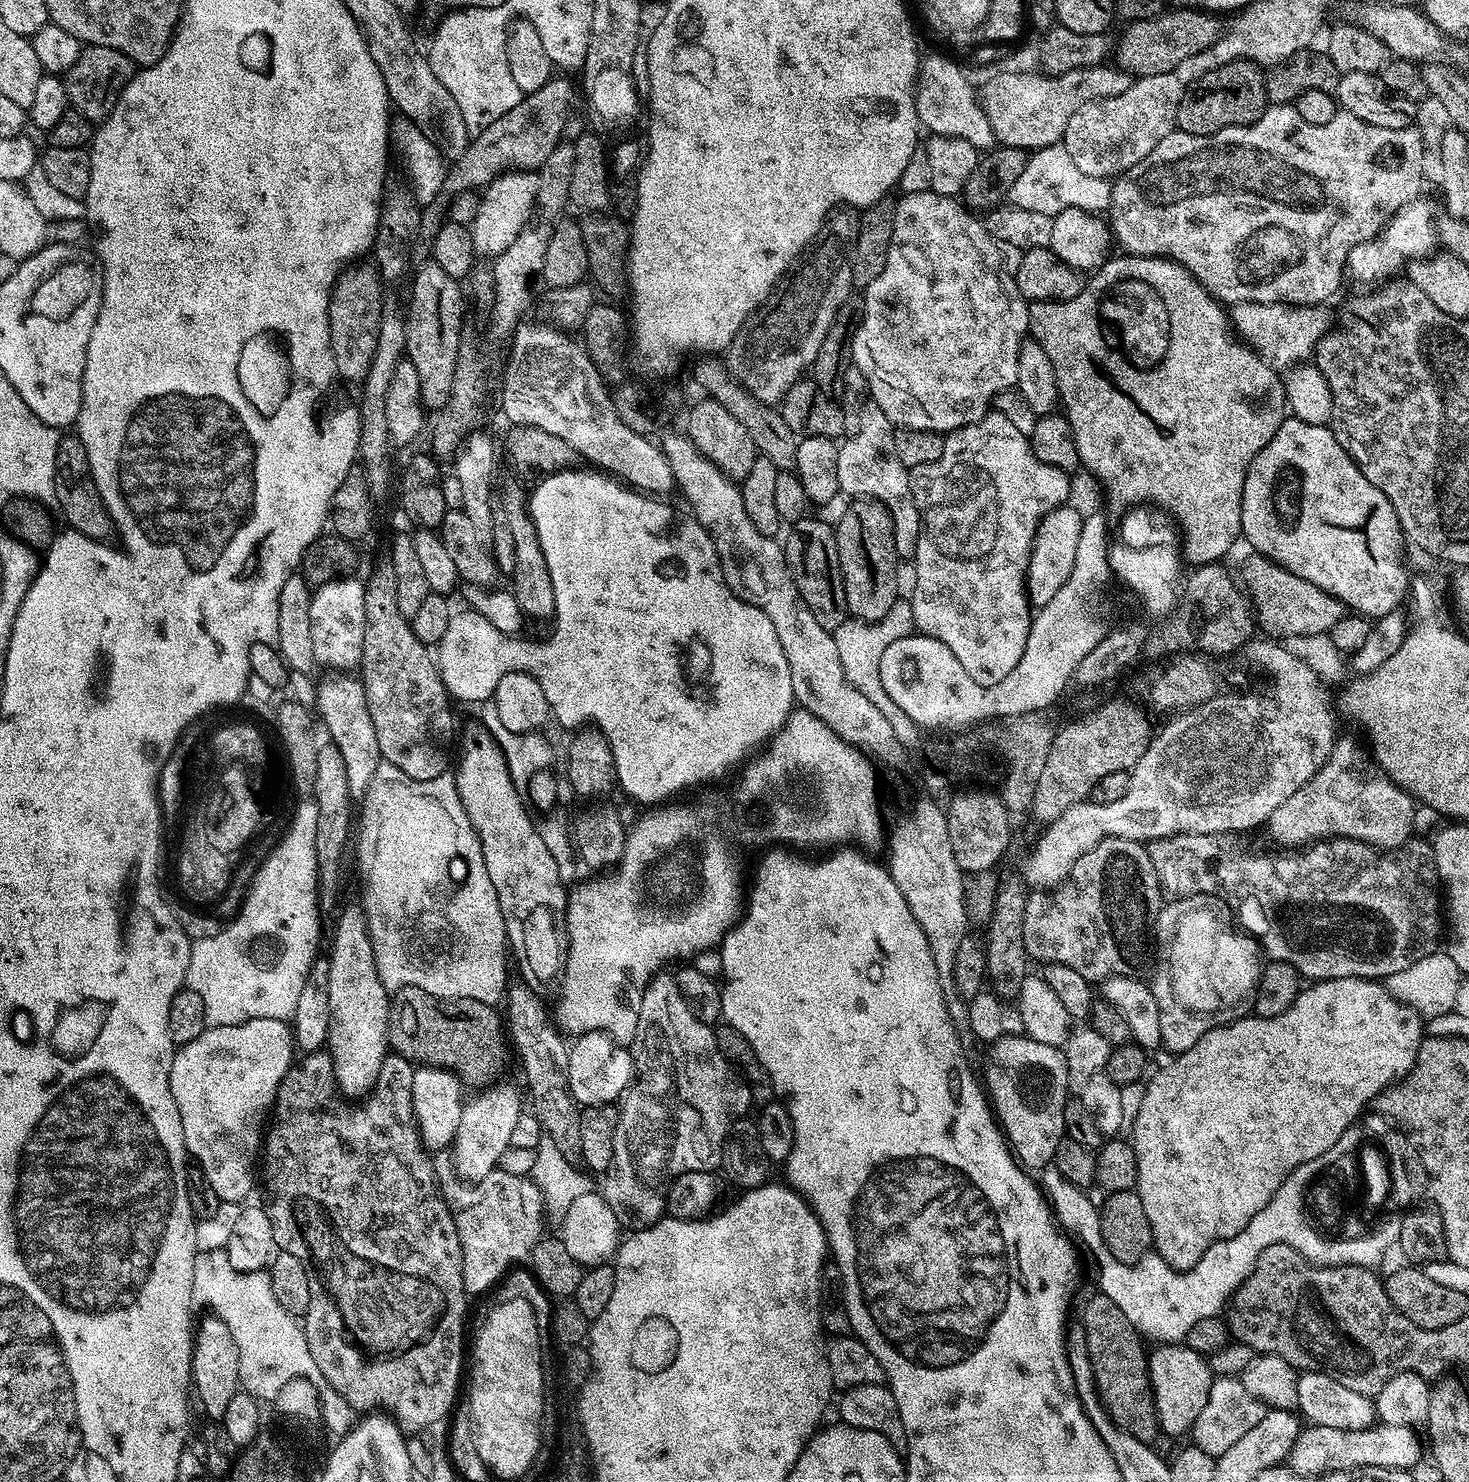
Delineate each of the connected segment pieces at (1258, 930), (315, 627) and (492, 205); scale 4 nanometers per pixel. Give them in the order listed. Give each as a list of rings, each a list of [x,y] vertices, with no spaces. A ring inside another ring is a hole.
[[[1178,834],[1151,841],[1147,845],[1147,850],[1150,854],[1150,862],[1154,862],[1154,870],[1156,877],[1160,879],[1161,889],[1169,897],[1170,895],[1180,898],[1208,896],[1223,902],[1229,909],[1234,910],[1239,927],[1248,935],[1255,937],[1261,949],[1267,955],[1269,952],[1272,960],[1285,960],[1287,964],[1299,970],[1305,981],[1319,982],[1334,978],[1383,981],[1385,977],[1414,966],[1420,958],[1437,951],[1439,944],[1436,943],[1439,940],[1441,943],[1442,940],[1442,896],[1438,891],[1434,850],[1427,839],[1424,841],[1413,838],[1397,852],[1372,848],[1360,840],[1347,840],[1341,836],[1336,837],[1335,840],[1318,840],[1299,850],[1272,850],[1276,852],[1251,852],[1250,849],[1240,845],[1240,840],[1241,837],[1236,834]]]
[[[348,574],[326,582],[312,592],[310,602],[310,646],[314,646],[314,661],[324,668],[337,668],[340,674],[355,669],[360,662],[364,630],[365,585]]]
[[[507,170],[502,171],[499,176],[494,177],[483,189],[476,206],[476,217],[472,220],[470,231],[472,234],[472,246],[476,256],[488,256],[495,258],[501,256],[522,234],[522,226],[532,213],[532,207],[538,194],[538,175],[535,171]]]

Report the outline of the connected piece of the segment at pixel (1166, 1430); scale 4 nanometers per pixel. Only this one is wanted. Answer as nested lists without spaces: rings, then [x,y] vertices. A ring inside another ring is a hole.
[[[1177,1343],[1152,1349],[1148,1356],[1148,1381],[1152,1384],[1160,1431],[1165,1437],[1191,1433],[1192,1423],[1202,1414],[1202,1406],[1206,1406],[1214,1379],[1214,1372],[1208,1369],[1209,1361],[1194,1349]]]

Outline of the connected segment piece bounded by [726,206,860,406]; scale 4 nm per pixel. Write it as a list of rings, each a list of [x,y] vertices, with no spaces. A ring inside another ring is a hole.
[[[847,206],[829,212],[811,244],[728,345],[727,368],[762,403],[779,405],[790,386],[811,369],[838,310],[853,295],[852,259],[859,225],[859,215]]]

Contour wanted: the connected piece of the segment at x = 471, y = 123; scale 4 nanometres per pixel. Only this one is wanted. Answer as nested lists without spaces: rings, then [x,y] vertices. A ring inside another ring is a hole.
[[[506,3],[502,6],[483,9],[483,11],[452,10],[445,16],[448,17],[437,26],[436,33],[432,36],[432,45],[426,48],[427,60],[435,77],[458,102],[466,126],[470,130],[481,130],[497,121],[508,110],[512,110],[524,97],[515,85],[514,78],[511,77],[509,58],[506,55],[510,31],[510,18],[506,14]]]

